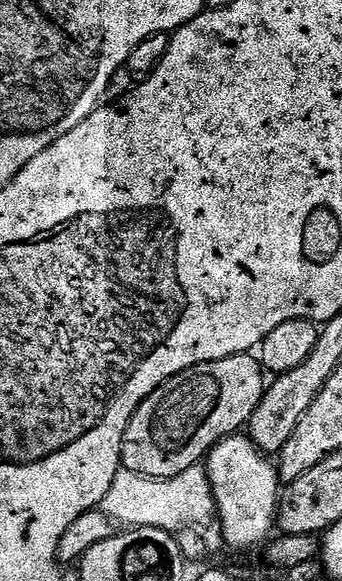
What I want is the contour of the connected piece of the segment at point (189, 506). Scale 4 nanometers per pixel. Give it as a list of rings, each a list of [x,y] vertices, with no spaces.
[[[203,465],[191,466],[173,478],[147,478],[121,468],[110,484],[110,492],[101,500],[98,509],[113,523],[124,528],[149,526],[163,530],[185,530],[188,526],[203,527],[203,522],[213,521],[216,502],[212,499],[212,485]]]

